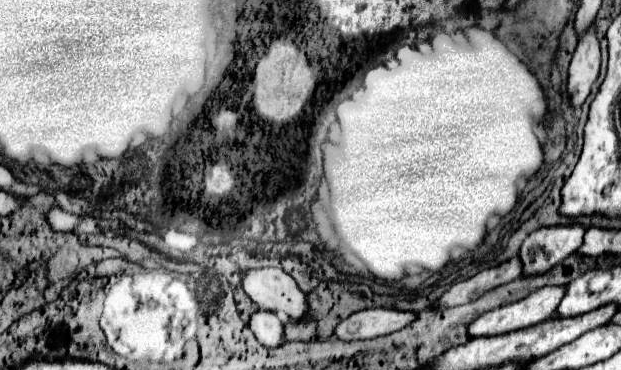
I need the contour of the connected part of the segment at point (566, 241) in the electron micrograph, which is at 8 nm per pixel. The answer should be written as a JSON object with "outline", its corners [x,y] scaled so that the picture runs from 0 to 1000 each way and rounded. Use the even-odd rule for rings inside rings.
{"outline":[[[890,608],[868,614],[858,624],[839,662],[839,705],[845,716],[842,743],[852,738],[878,738],[890,716],[903,711],[910,695],[926,684],[942,635],[942,608]]]}

